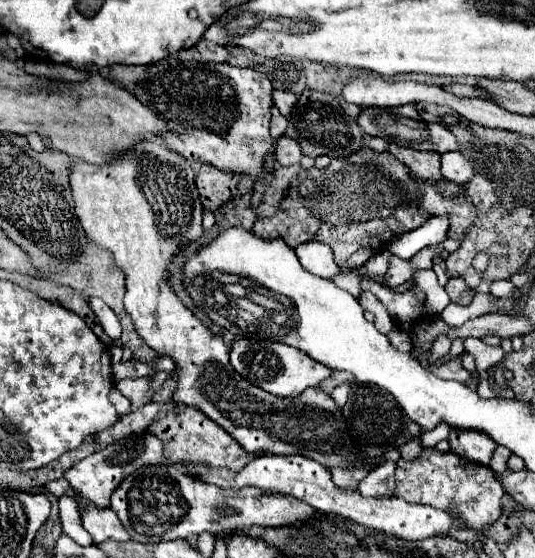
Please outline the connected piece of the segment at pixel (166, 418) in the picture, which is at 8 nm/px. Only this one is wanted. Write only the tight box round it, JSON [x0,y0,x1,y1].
[149,405,255,471]

